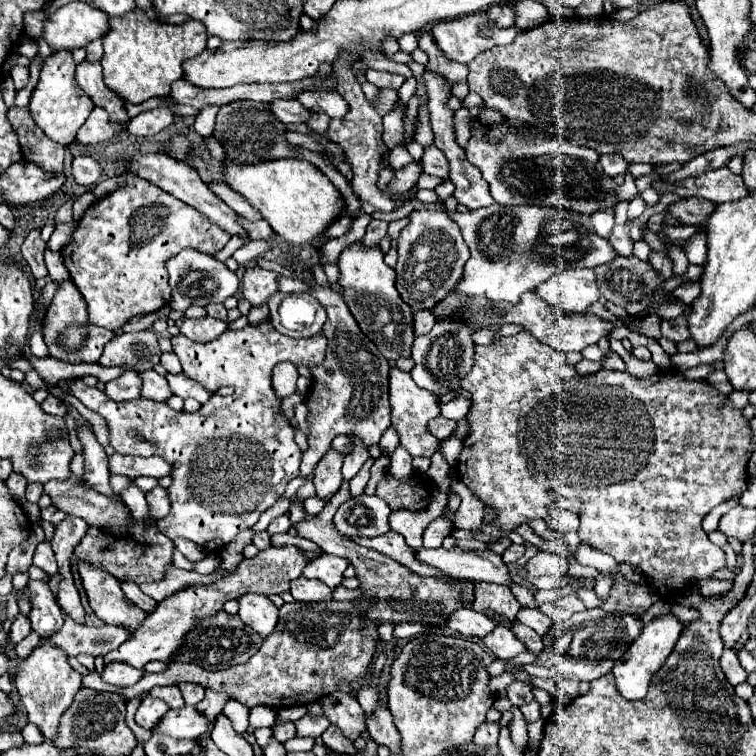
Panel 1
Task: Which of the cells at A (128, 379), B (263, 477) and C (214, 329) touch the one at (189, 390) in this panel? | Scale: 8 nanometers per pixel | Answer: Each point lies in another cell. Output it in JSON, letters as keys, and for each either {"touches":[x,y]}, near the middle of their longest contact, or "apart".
{"A":"apart","B":{"touches":[201,385]},"C":"apart"}

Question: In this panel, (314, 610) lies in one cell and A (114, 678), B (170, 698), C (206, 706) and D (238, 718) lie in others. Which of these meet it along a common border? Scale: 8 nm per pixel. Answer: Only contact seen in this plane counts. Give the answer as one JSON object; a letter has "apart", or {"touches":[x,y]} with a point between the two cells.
{"A":{"touches":[119,686]},"B":{"touches":[162,685]},"C":{"touches":[221,691]},"D":{"touches":[241,703]}}

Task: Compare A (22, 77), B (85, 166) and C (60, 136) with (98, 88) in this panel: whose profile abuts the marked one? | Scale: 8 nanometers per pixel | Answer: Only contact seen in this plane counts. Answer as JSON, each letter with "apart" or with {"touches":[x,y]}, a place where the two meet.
{"A":"apart","B":"apart","C":{"touches":[81,88]}}

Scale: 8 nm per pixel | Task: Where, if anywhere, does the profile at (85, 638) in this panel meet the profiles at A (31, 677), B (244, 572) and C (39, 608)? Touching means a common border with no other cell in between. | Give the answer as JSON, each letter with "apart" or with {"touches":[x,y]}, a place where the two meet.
{"A":{"touches":[60,649]},"B":{"touches":[118,646]},"C":{"touches":[60,627]}}

